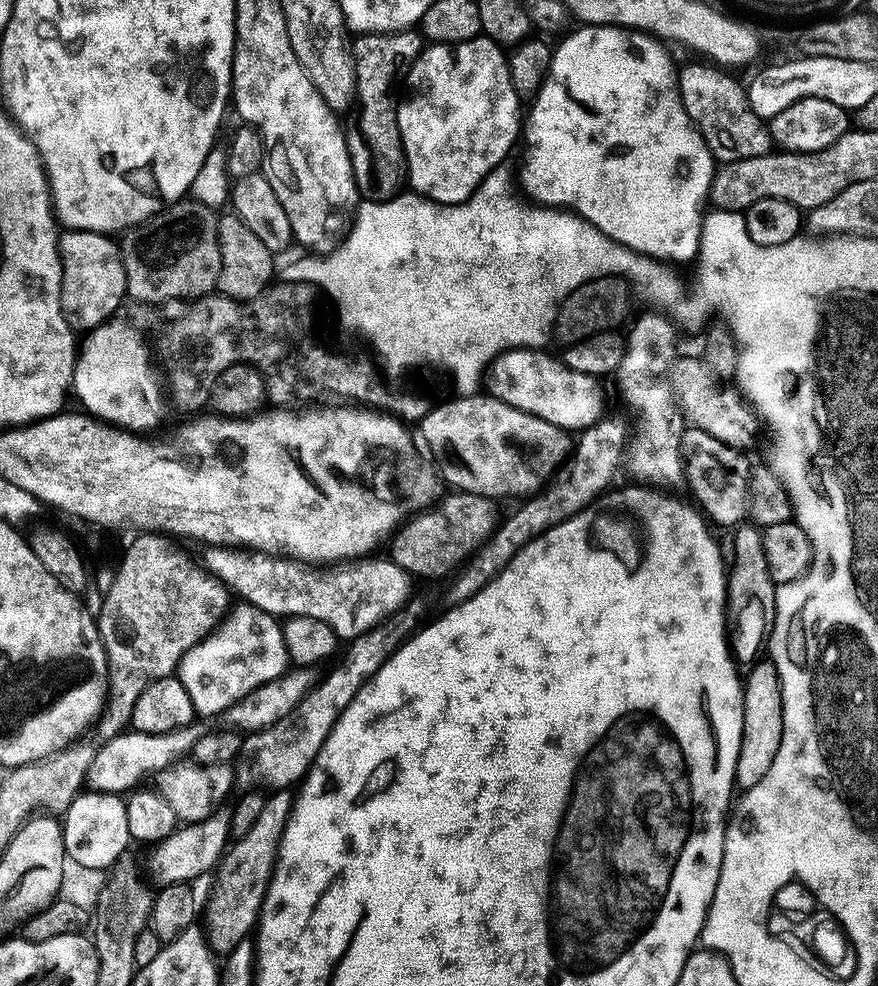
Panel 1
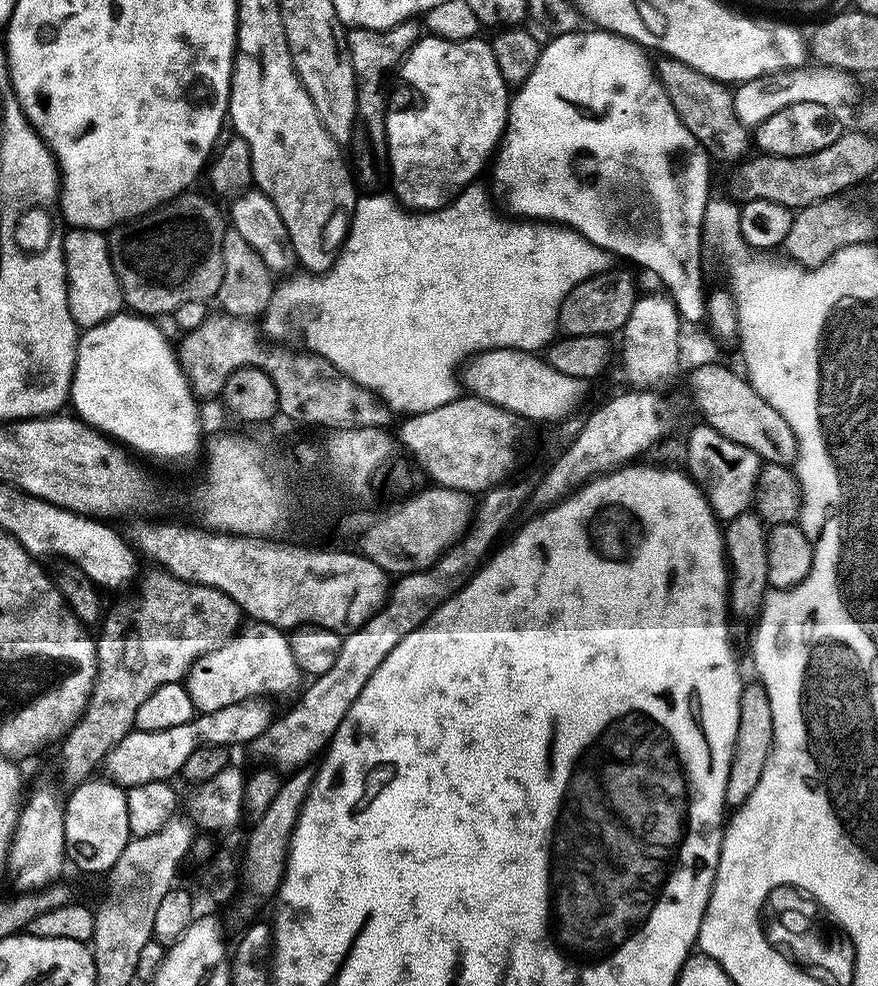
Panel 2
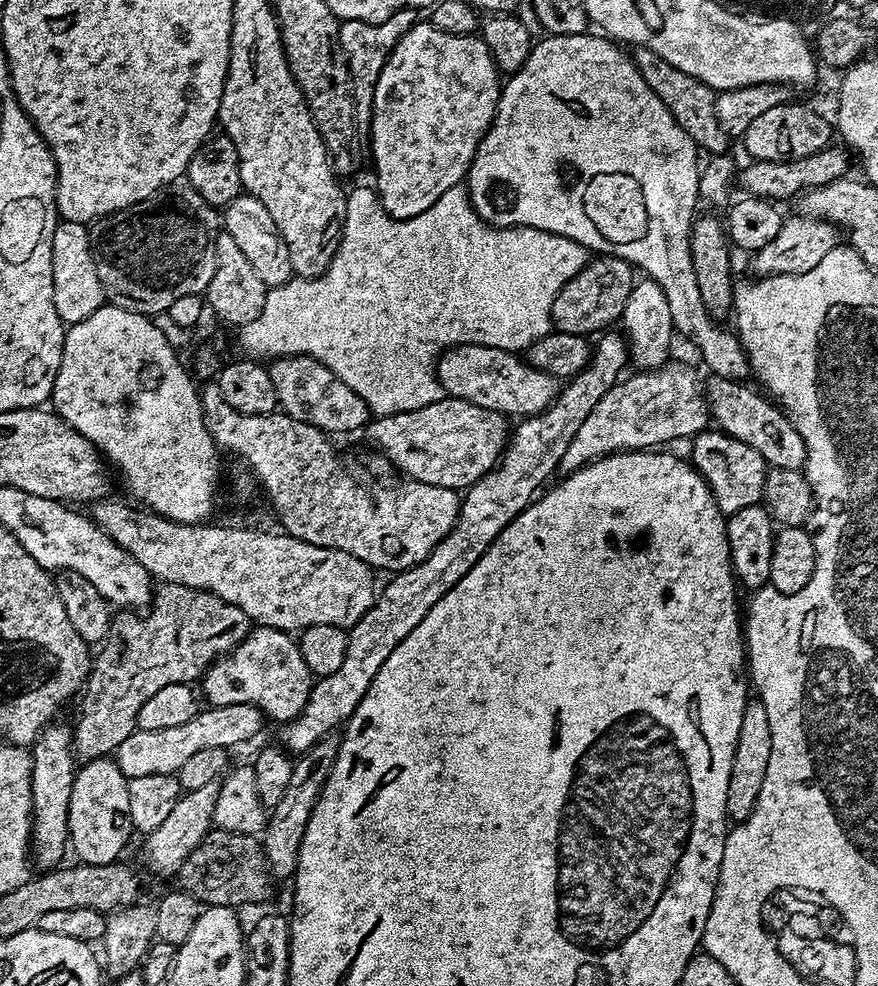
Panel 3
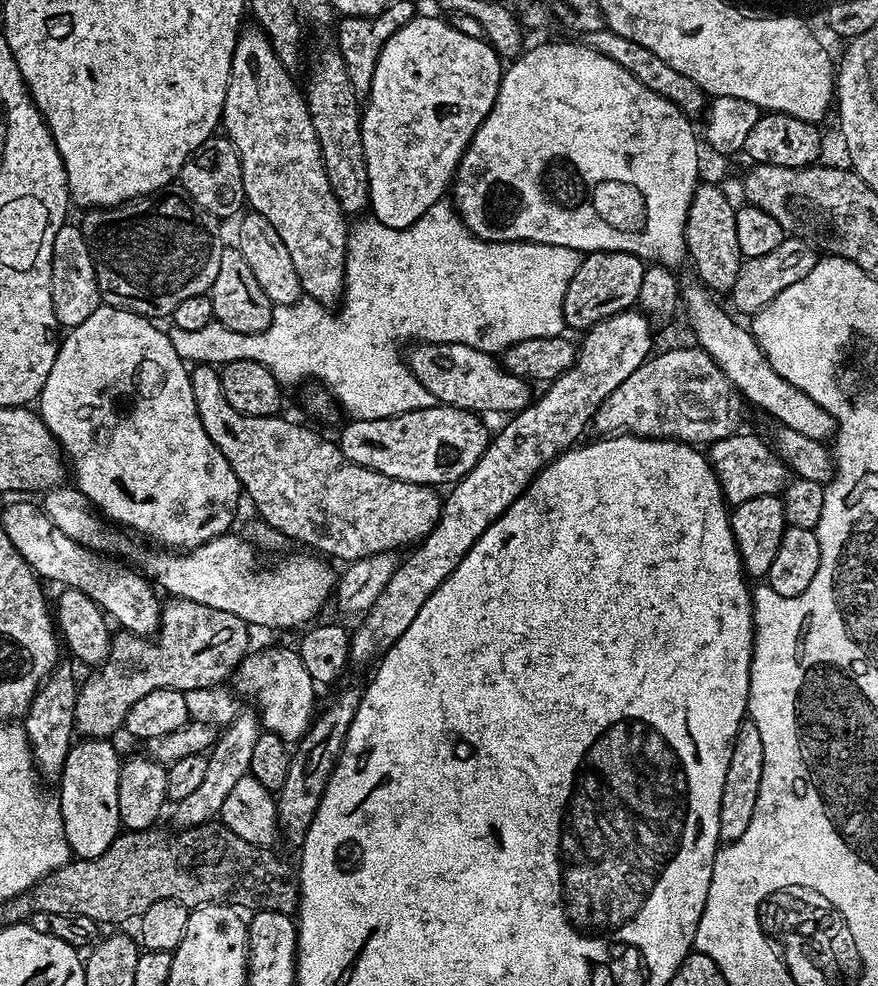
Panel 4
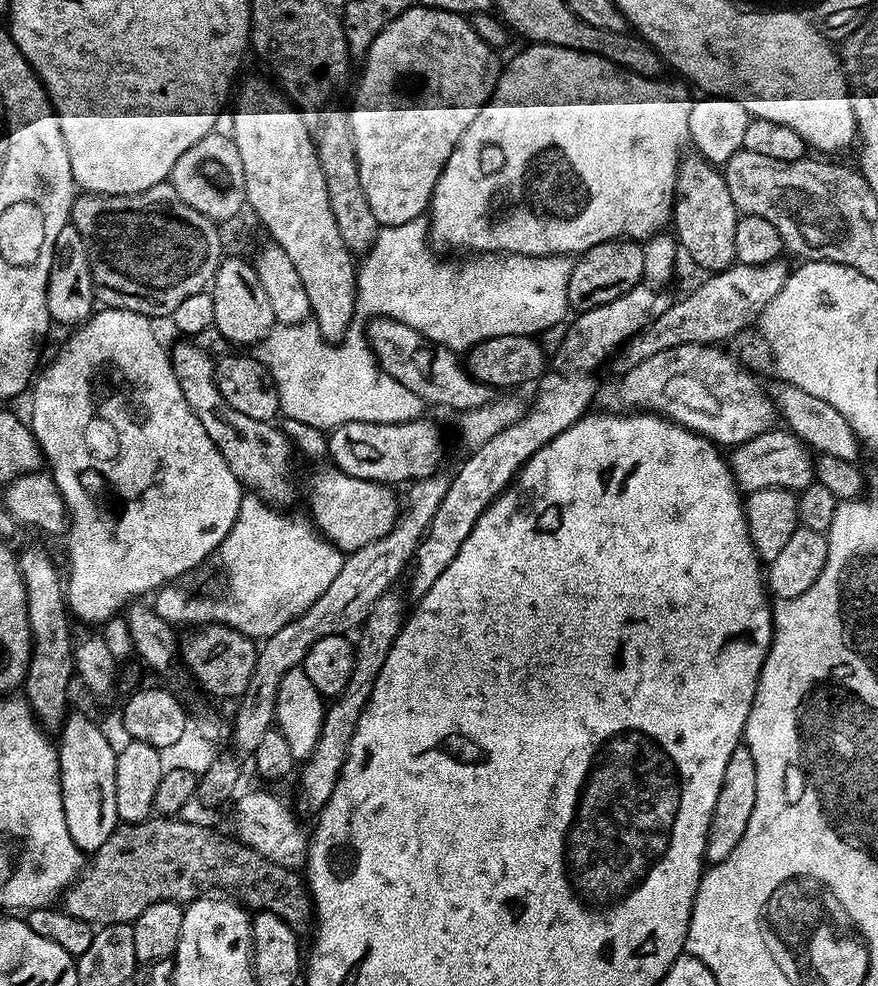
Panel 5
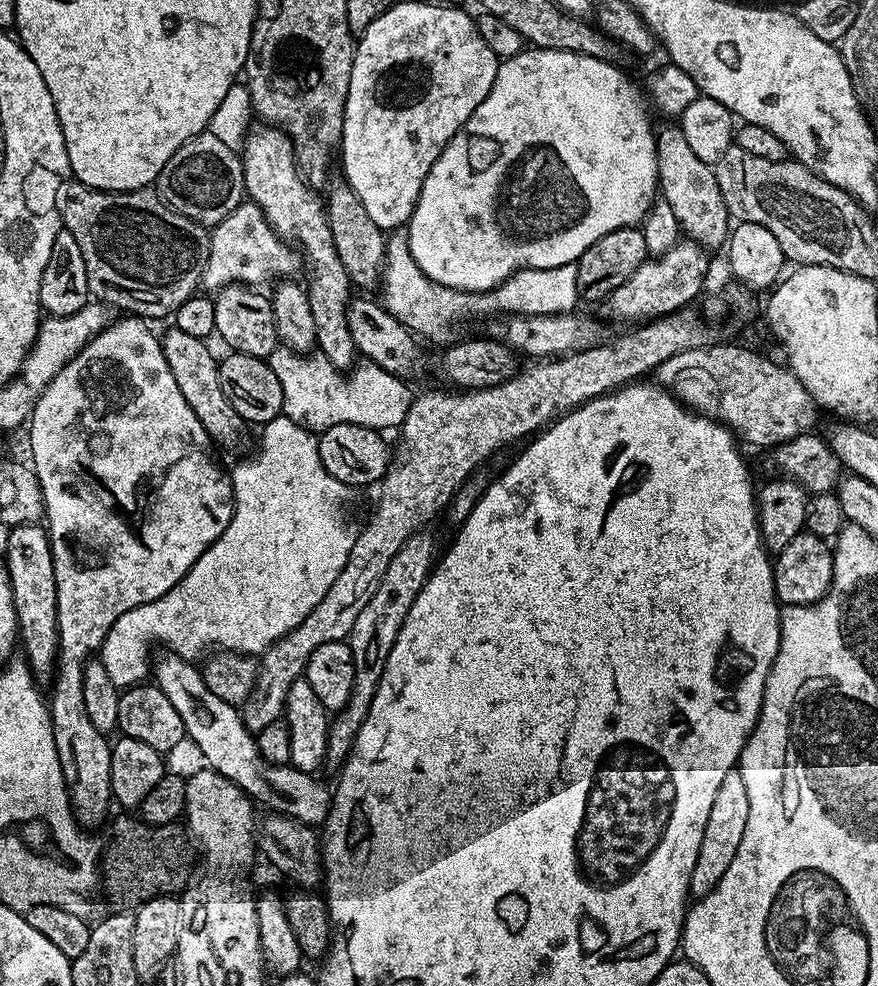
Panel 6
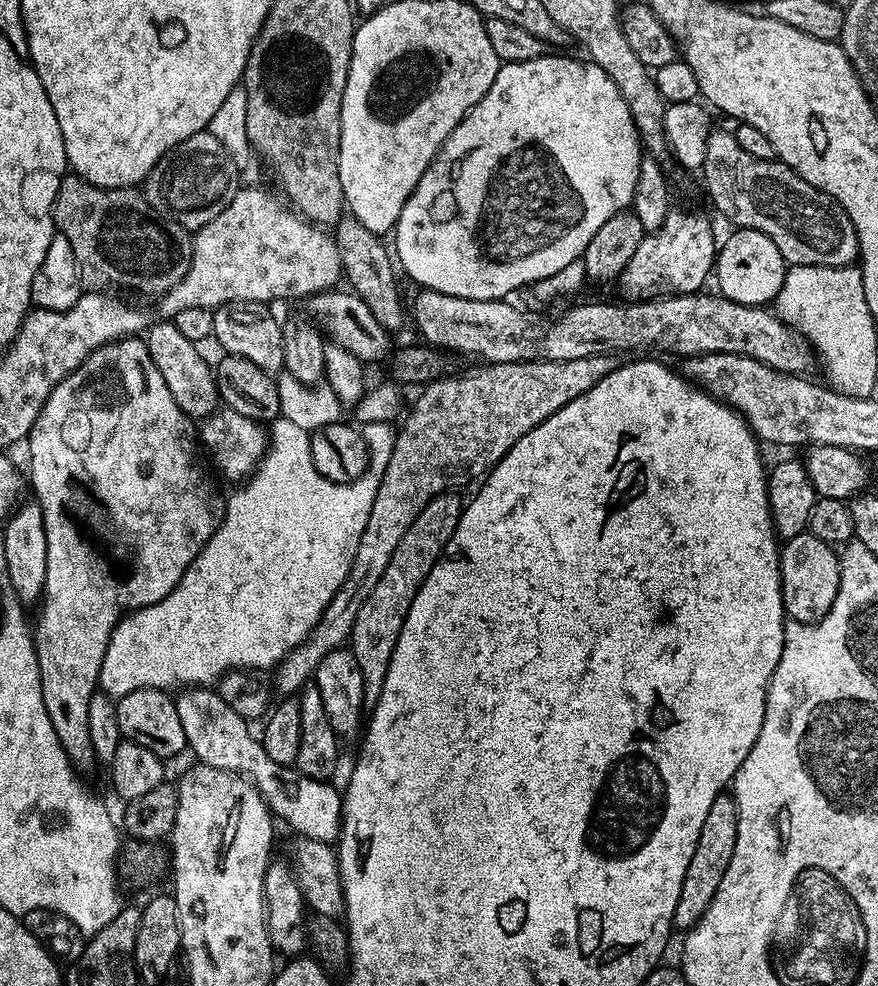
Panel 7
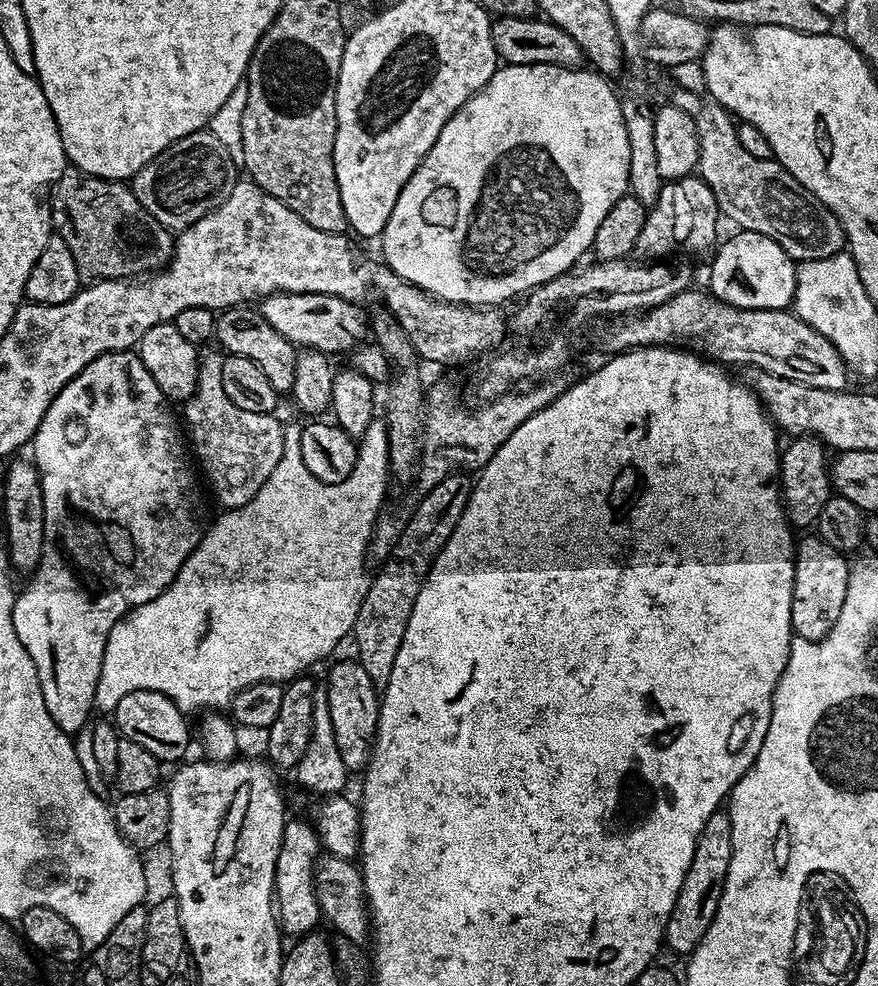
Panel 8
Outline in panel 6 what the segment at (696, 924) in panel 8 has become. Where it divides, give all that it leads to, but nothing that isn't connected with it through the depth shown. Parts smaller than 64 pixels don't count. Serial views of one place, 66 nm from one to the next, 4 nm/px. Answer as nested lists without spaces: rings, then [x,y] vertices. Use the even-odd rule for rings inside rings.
[[[738,770],[730,771],[722,778],[718,794],[714,794],[714,803],[710,806],[710,815],[706,817],[706,830],[702,830],[702,846],[698,846],[698,862],[694,862],[694,874],[690,874],[689,893],[699,898],[710,894],[722,882],[738,846],[742,843],[742,834],[746,834],[746,817],[750,814],[750,798],[746,795],[746,782]]]

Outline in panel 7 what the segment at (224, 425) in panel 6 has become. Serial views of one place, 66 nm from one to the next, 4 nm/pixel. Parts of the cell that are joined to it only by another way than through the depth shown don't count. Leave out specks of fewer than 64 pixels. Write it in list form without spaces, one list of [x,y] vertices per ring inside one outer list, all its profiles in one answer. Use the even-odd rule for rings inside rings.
[[[172,322],[153,323],[146,332],[146,343],[150,350],[150,358],[154,358],[154,366],[158,366],[162,378],[166,378],[166,387],[174,394],[174,402],[178,402],[189,418],[207,418],[217,411],[218,393],[216,378],[210,364],[204,361],[200,353],[201,345],[186,338]]]

